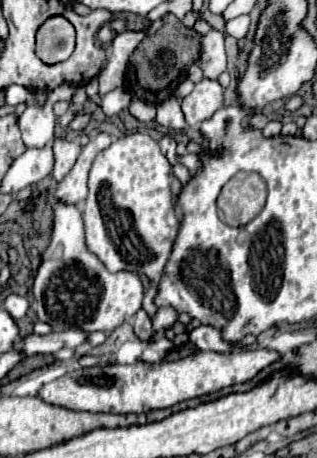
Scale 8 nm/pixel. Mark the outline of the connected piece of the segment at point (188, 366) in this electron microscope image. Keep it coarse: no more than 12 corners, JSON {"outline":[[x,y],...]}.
{"outline":[[195,352],[45,384],[69,410],[141,414],[253,380],[281,354]]}

